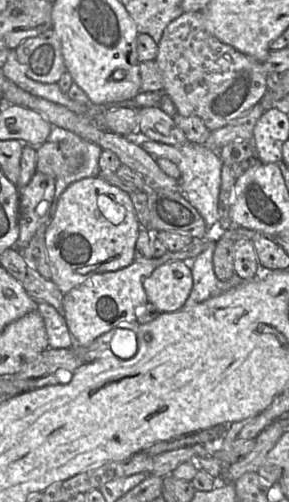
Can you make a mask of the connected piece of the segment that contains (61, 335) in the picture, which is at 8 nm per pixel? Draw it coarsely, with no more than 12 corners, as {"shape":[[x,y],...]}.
{"shape":[[39,303],[48,345],[71,349],[74,344],[63,314]]}

